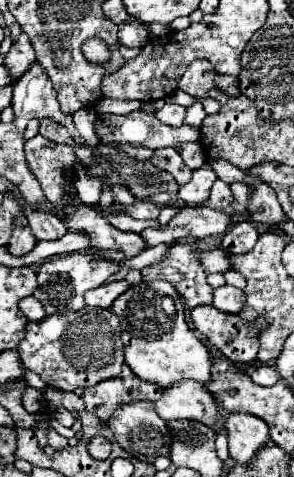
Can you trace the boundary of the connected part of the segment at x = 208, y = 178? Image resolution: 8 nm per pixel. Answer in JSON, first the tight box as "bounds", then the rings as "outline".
{"bounds":[179,165,217,205],"outline":[[[209,165],[195,169],[191,181],[179,187],[179,199],[187,205],[201,205],[203,201],[209,199],[209,191],[215,181],[217,181],[217,177]]]}

